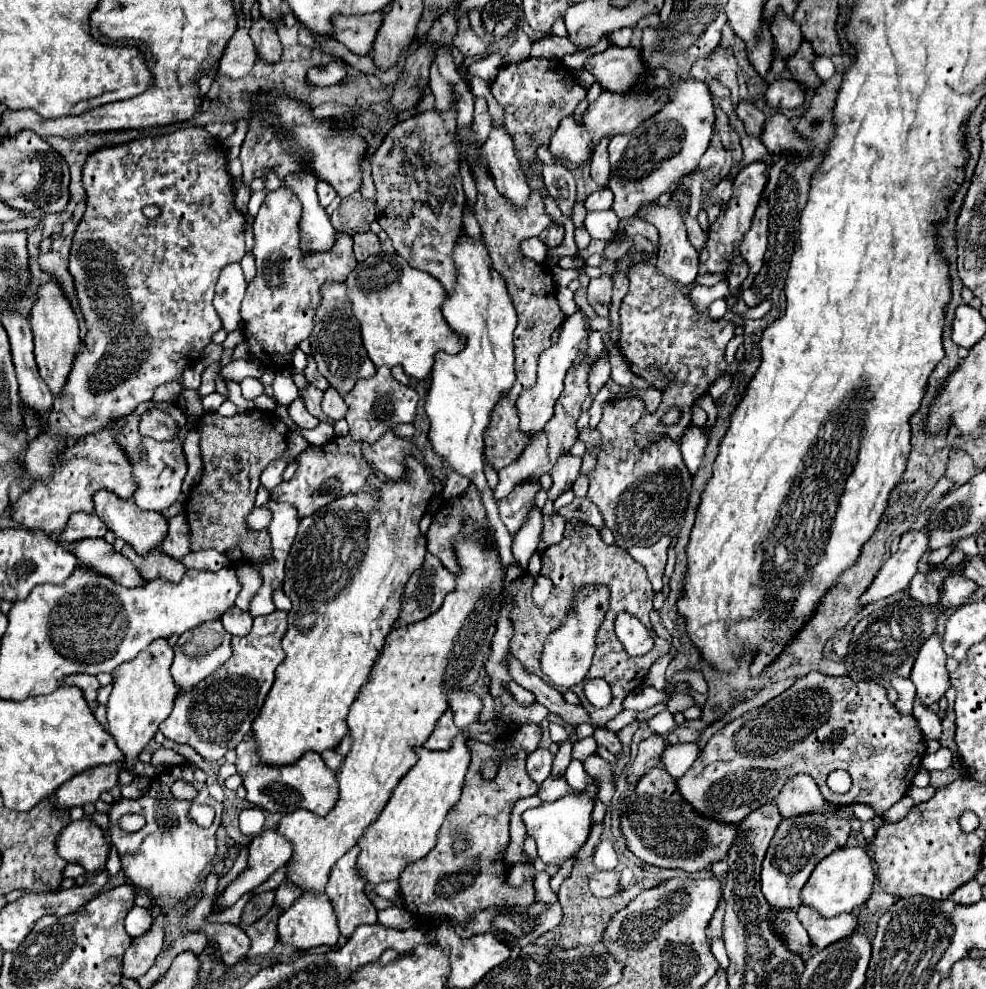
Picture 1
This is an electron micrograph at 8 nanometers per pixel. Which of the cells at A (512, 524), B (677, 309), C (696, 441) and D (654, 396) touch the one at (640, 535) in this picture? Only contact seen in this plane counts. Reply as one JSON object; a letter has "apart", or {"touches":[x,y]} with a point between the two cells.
{"A":"apart","B":{"touches":[654,438]},"C":{"touches":[684,460]},"D":{"touches":[642,399]}}

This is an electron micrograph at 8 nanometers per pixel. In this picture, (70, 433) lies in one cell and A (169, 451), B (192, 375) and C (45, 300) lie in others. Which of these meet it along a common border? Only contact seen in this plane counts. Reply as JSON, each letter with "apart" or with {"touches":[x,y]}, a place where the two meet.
{"A":{"touches":[133,409]},"B":{"touches":[186,368]},"C":{"touches":[67,379]}}

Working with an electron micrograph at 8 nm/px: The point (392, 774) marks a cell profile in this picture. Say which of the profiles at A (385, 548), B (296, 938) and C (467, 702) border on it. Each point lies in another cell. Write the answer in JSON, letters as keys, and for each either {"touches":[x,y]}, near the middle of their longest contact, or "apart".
{"A":{"touches":[366,680]},"B":{"touches":[312,892]},"C":{"touches":[451,694]}}

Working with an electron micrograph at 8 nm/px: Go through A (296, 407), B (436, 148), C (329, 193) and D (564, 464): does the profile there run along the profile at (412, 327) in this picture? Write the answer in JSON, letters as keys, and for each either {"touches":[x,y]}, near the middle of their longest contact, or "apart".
{"A":"apart","B":{"touches":[421,271]},"C":"apart","D":"apart"}

